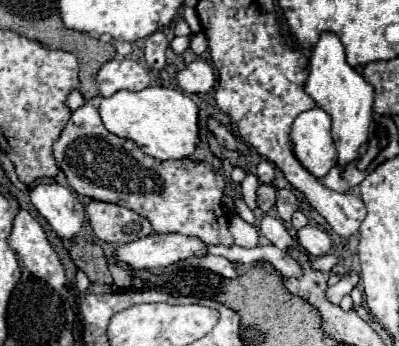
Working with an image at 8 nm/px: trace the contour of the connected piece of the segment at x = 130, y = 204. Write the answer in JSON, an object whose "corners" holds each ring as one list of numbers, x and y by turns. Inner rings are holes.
{"corners":[[88,102,72,112,72,118,52,146,52,154,72,190,80,196,120,204,136,214,144,214,158,234,180,233,206,238,206,244,234,244,228,230,228,218,222,210,226,180,212,170,212,164,192,158,156,160,144,154,132,140,108,132,98,110]]}

